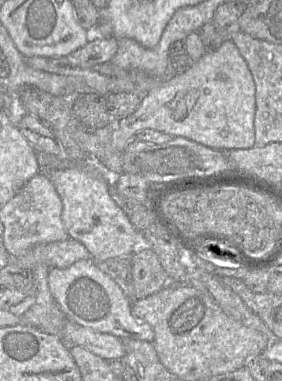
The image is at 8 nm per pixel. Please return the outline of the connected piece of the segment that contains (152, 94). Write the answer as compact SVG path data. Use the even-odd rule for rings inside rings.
M231 40L207 52L185 72L165 79L141 98L140 106L111 127L111 142L119 152L144 129L181 136L218 149L248 149L255 145L256 88L252 74Z

